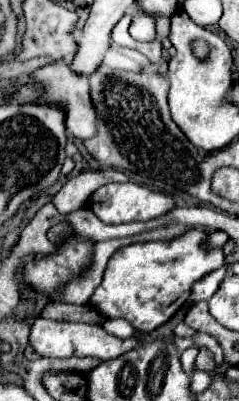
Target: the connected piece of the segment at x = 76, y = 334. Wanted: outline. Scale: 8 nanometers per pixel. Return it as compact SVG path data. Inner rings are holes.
M37 318L35 324L31 326L29 334L29 344L39 356L49 356L49 358L69 358L69 356L91 356L101 362L113 360L123 356L125 352L133 350L139 346L139 340L127 338L119 340L111 334L107 334L99 324L77 324L77 322L57 322L57 320L45 320Z

